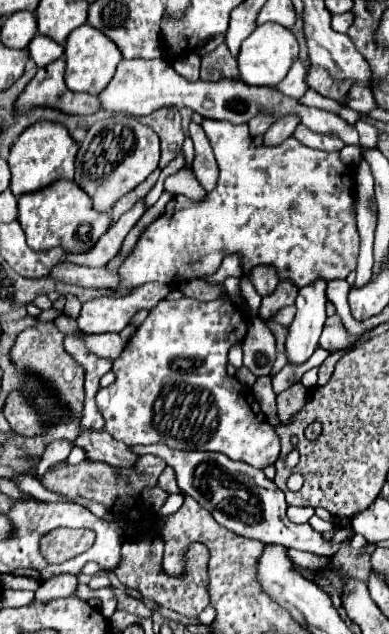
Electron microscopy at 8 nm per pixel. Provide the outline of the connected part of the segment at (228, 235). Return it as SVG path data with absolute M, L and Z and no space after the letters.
M204 120L202 128L218 158L218 186L200 202L182 194L168 202L166 212L148 226L134 252L120 266L120 288L130 290L146 282L178 284L182 280L204 278L218 270L220 254L238 254L242 258L244 274L254 266L274 266L280 280L290 280L298 288L304 288L318 278L324 278L326 282L346 278L356 268L360 250L354 210L356 178L354 166L344 164L340 152L312 150L300 144L294 136L278 146L254 146L248 126L236 126L230 122Z

